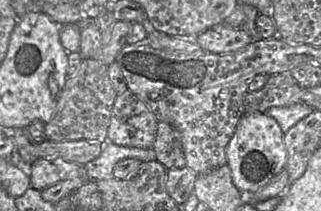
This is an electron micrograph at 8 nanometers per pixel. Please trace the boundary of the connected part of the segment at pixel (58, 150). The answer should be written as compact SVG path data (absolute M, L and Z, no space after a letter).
M45 140L35 145L35 161L39 158L62 158L67 162L84 166L96 159L102 152L103 143L76 140L55 142Z

